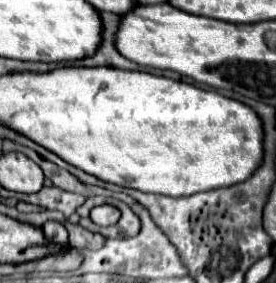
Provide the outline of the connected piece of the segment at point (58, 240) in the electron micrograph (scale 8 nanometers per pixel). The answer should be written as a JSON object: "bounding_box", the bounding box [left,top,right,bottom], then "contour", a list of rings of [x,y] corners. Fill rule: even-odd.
{"bounding_box":[43,222,69,246],"contour":[[[45,222],[43,226],[43,232],[47,234],[47,242],[55,244],[55,246],[67,246],[69,240],[67,240],[67,230],[63,224],[59,222]]]}

